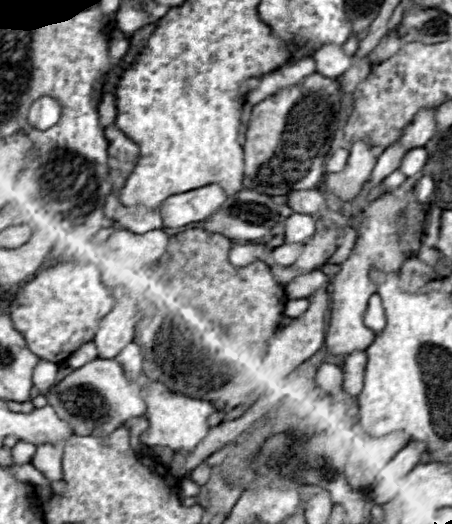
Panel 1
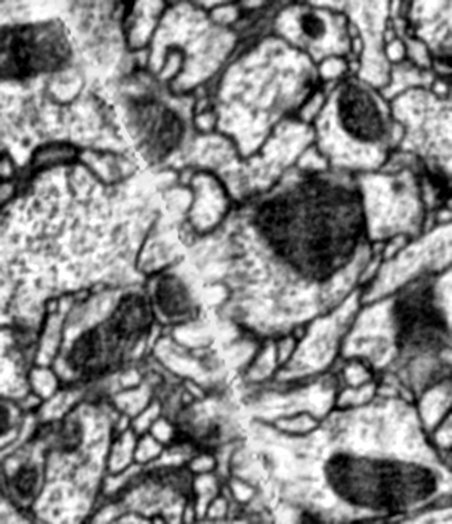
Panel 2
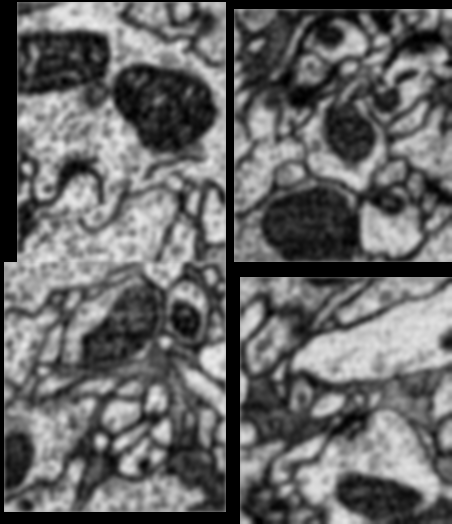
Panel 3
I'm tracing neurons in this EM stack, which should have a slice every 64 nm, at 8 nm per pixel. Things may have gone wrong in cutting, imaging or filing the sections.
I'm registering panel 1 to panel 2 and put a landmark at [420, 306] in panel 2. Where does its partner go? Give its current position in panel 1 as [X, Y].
[287, 459]

